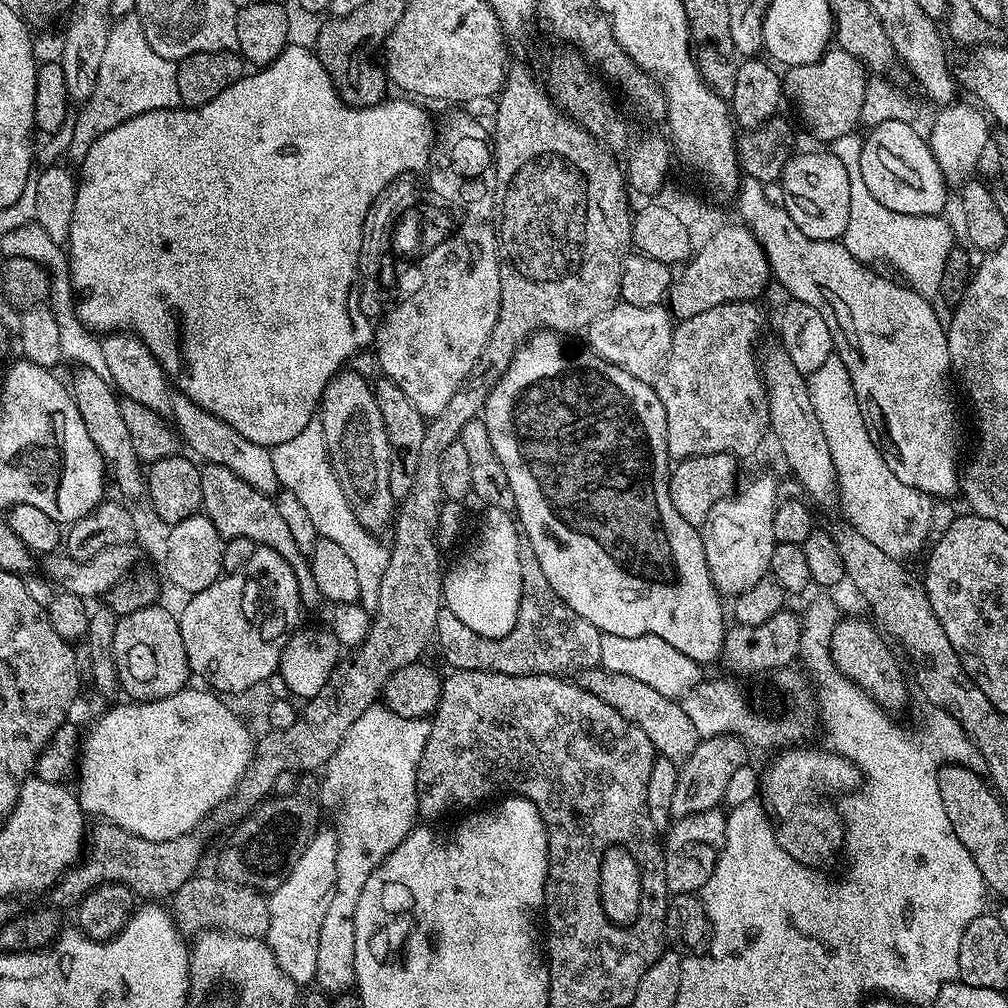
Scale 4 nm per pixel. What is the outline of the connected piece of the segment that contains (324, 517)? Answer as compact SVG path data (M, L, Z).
M318 418L312 419L302 430L302 434L290 438L290 442L282 442L270 449L274 462L274 472L277 475L279 487L297 495L298 502L310 514L314 521L317 537L338 542L343 552L350 558L354 571L358 574L360 587L359 603L368 610L375 609L378 602L378 590L382 590L382 578L386 575L388 565L387 543L379 544L377 537L367 532L358 522L342 486L328 461L328 447L326 438L322 434L322 422Z

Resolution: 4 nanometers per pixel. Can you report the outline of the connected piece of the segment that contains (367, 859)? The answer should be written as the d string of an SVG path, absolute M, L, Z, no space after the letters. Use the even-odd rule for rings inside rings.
M373 706L346 730L346 738L342 738L323 769L323 791L340 799L340 813L334 823L340 847L336 889L334 898L330 898L330 910L322 918L322 934L318 934L315 983L325 994L347 993L356 983L354 910L358 910L358 897L362 886L366 886L366 878L417 827L416 767L429 734L427 719L402 718Z

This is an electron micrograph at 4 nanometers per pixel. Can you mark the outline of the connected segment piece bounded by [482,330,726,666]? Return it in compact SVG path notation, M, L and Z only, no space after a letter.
M541 330L529 336L517 350L506 374L502 374L499 382L492 387L482 413L486 430L490 430L494 454L498 454L498 462L502 462L506 470L510 490L514 490L514 512L518 517L519 527L530 546L534 546L538 566L542 566L542 574L550 578L550 586L554 586L558 598L562 598L562 602L566 602L566 606L570 606L574 614L586 618L586 622L593 624L601 634L621 635L628 640L639 635L657 635L698 665L707 666L711 660L719 661L724 651L726 608L725 605L724 608L720 605L720 591L710 578L710 566L706 566L701 529L686 522L686 518L682 518L682 514L674 510L674 502L670 498L670 457L666 442L666 410L662 406L662 398L653 385L642 382L642 378L634 378L634 374L602 359L591 348L575 348L572 344L560 344L560 340L561 337L551 330Z

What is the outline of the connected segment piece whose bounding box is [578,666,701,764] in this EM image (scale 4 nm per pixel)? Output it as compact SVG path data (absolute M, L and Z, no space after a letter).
M601 666L588 668L579 673L578 683L585 688L594 698L602 698L606 706L614 706L622 718L634 722L646 736L659 755L670 758L677 764L684 763L701 742L701 736L684 712L681 703L673 697L659 694L658 690L651 689L644 682L636 678L626 677L625 674L608 672Z

